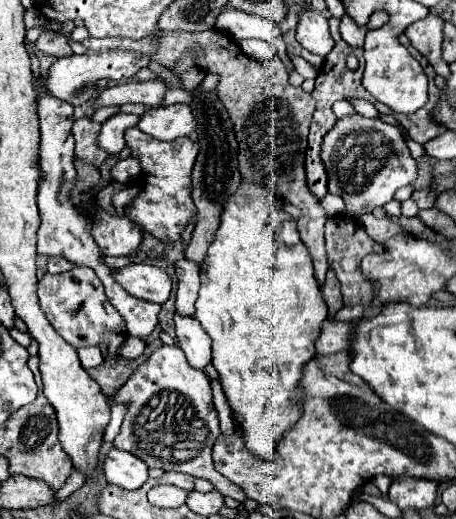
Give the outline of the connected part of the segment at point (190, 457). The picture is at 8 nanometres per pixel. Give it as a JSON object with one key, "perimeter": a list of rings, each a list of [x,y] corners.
{"perimeter":[[[165,344],[155,350],[117,392],[115,402],[131,404],[121,424],[121,432],[113,440],[115,448],[139,456],[149,468],[163,468],[167,472],[175,470],[195,478],[207,478],[221,494],[245,502],[245,492],[213,468],[211,448],[221,430],[217,410],[213,406],[211,384],[203,370],[195,370],[187,364],[181,348]]]}

